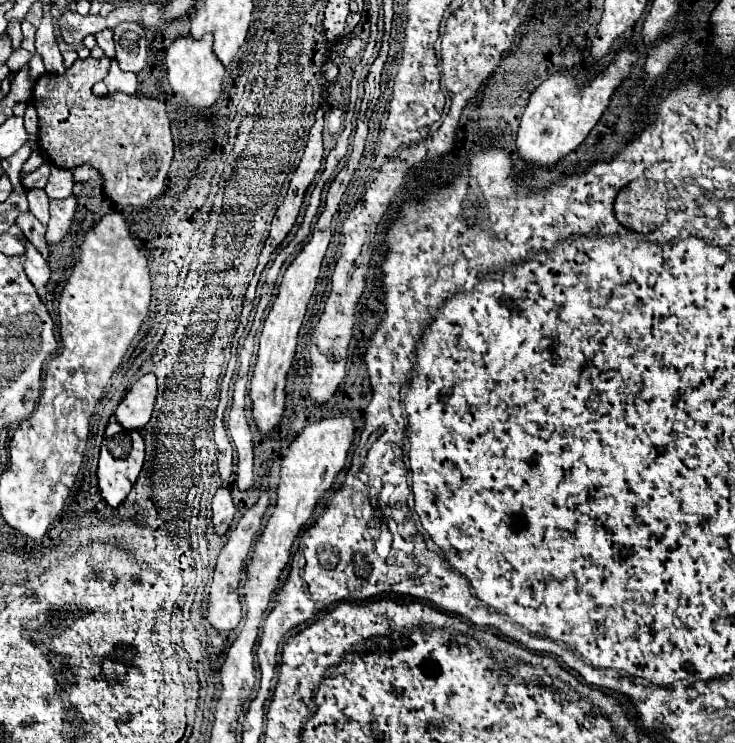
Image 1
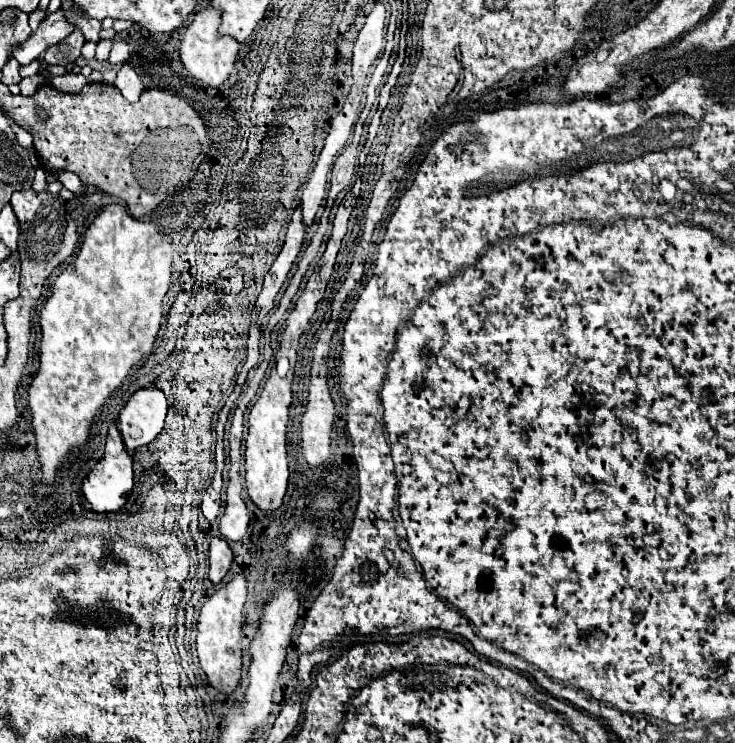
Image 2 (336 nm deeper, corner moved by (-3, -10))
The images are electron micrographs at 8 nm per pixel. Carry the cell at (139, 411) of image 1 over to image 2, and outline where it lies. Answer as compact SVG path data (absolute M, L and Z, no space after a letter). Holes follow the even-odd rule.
M157 388L137 390L119 414L119 430L129 454L149 444L161 430L167 416L167 398Z

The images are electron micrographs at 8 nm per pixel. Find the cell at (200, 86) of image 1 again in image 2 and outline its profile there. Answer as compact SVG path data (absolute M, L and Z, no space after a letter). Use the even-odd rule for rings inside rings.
M207 6L195 14L193 22L187 26L183 40L181 40L181 62L185 64L189 74L195 80L205 82L215 88L221 86L229 78L229 74L235 66L237 54L239 54L239 42L235 42L235 38L231 38L231 36L221 36L219 24L221 24L221 10Z

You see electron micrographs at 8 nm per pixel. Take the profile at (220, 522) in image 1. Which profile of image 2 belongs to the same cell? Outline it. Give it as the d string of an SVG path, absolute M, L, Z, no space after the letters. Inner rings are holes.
M211 538L211 548L209 548L209 580L213 584L223 582L225 574L229 572L233 564L233 552L229 544L221 538Z

